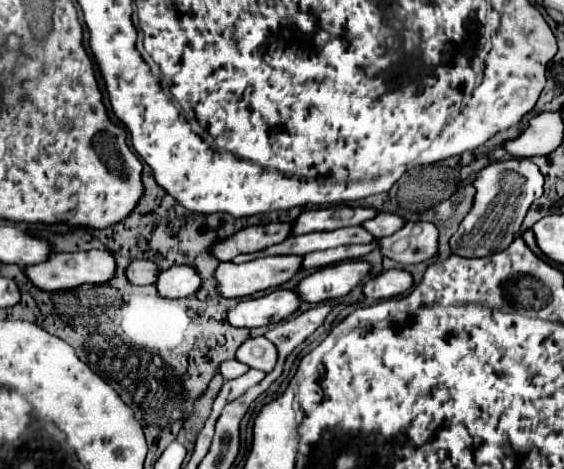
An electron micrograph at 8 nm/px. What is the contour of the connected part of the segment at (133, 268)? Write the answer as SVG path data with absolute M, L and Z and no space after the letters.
M134 260L128 270L128 280L136 286L144 286L144 284L154 284L158 274L160 274L160 268L158 264L154 264L152 260Z

